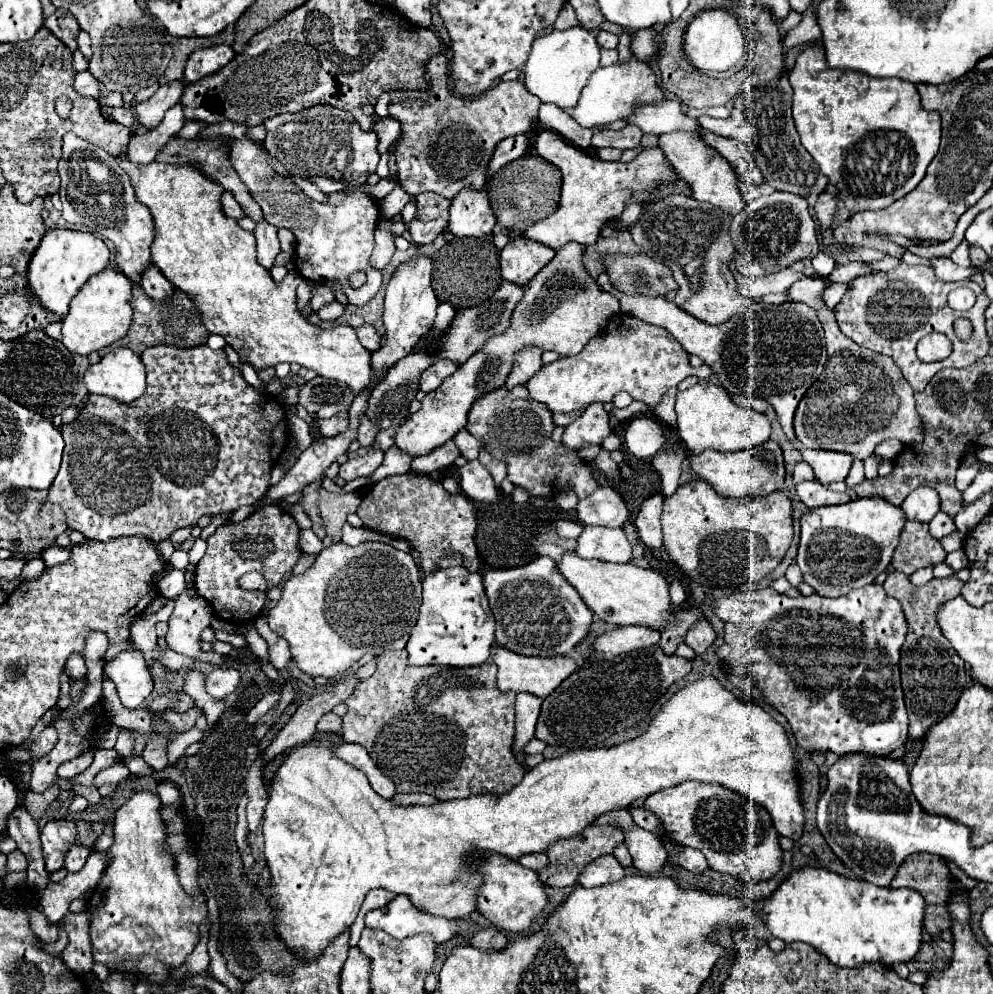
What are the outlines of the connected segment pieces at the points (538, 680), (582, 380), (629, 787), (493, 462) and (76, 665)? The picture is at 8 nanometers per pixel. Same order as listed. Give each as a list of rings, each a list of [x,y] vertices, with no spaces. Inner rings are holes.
[[[497,646],[493,654],[493,662],[497,664],[497,688],[499,690],[513,690],[513,692],[529,692],[539,698],[549,696],[569,674],[577,670],[577,664],[569,656],[551,656],[551,658],[539,658],[539,656],[521,656],[507,648]]]
[[[619,314],[583,348],[583,352],[579,352],[579,356],[545,364],[527,382],[527,390],[533,400],[545,404],[551,412],[573,412],[583,410],[593,402],[611,402],[621,390],[629,392],[635,400],[645,402],[649,408],[655,408],[663,394],[695,374],[693,370],[689,354],[667,330]]]
[[[705,676],[689,686],[685,686],[683,690],[679,690],[663,708],[661,712],[653,718],[653,722],[649,724],[647,732],[635,740],[629,740],[625,744],[613,746],[613,748],[595,748],[595,750],[573,750],[567,752],[561,758],[553,758],[553,760],[543,760],[539,766],[531,768],[525,772],[523,780],[519,782],[519,786],[515,786],[509,794],[503,796],[491,796],[491,794],[481,794],[481,796],[469,796],[463,800],[449,800],[449,802],[435,802],[431,806],[397,806],[391,800],[381,798],[371,786],[369,780],[363,772],[359,772],[357,768],[353,768],[351,764],[339,760],[333,754],[331,746],[299,746],[295,748],[295,752],[291,752],[287,756],[287,760],[283,762],[283,766],[279,768],[277,776],[271,780],[269,786],[269,802],[265,808],[265,818],[263,818],[263,836],[265,836],[265,858],[267,858],[267,866],[271,872],[271,910],[273,910],[273,926],[275,926],[275,936],[297,956],[303,956],[305,962],[311,962],[315,958],[319,958],[327,944],[331,940],[335,940],[339,934],[347,932],[351,928],[351,924],[357,918],[357,912],[363,904],[363,898],[367,896],[369,890],[373,888],[383,888],[389,890],[393,894],[403,894],[409,900],[413,900],[413,904],[433,916],[443,916],[443,918],[465,918],[471,912],[475,912],[475,892],[481,884],[481,876],[477,874],[477,866],[473,864],[471,856],[477,854],[473,850],[495,850],[503,856],[509,856],[511,860],[517,860],[519,856],[527,854],[527,852],[545,852],[549,844],[553,844],[557,838],[571,838],[575,834],[579,834],[583,828],[587,828],[589,824],[593,824],[593,820],[609,810],[619,810],[619,808],[629,808],[635,800],[643,800],[663,788],[671,788],[677,786],[681,782],[687,780],[699,780],[699,782],[717,782],[733,792],[745,794],[753,800],[757,800],[763,808],[769,810],[775,828],[779,830],[781,836],[785,838],[801,838],[803,834],[803,806],[801,806],[801,798],[799,798],[799,778],[795,772],[795,752],[793,746],[789,744],[789,738],[783,730],[781,724],[777,724],[763,708],[747,704],[739,698],[735,698],[729,690],[725,690],[713,676]]]
[[[483,446],[483,450],[479,452],[479,462],[489,470],[489,474],[491,474],[493,480],[495,480],[495,484],[501,484],[501,480],[507,476],[507,464],[505,464],[503,460],[493,458],[487,450],[489,450],[489,448]]]
[[[71,656],[67,660],[67,666],[65,666],[65,674],[71,678],[71,680],[87,680],[87,666],[85,666],[85,660],[81,656]]]

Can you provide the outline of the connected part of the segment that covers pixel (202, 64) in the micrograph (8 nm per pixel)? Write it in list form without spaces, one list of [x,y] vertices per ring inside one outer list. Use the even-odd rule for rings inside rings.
[[[227,44],[193,50],[185,62],[185,80],[197,82],[201,78],[207,78],[215,74],[219,68],[223,68],[225,64],[229,64],[233,56],[235,56],[233,48]]]

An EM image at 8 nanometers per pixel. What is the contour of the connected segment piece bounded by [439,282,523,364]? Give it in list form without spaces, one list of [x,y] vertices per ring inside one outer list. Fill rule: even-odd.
[[[503,282],[489,302],[483,302],[475,308],[457,310],[455,324],[451,324],[451,328],[447,328],[447,332],[443,332],[443,336],[439,336],[439,350],[441,350],[439,354],[447,356],[447,360],[455,360],[455,364],[465,364],[467,358],[473,356],[473,352],[483,350],[483,344],[491,336],[497,336],[497,334],[505,332],[505,328],[509,328],[511,314],[515,310],[515,306],[519,304],[521,296],[523,296],[521,286],[511,284],[511,282]]]

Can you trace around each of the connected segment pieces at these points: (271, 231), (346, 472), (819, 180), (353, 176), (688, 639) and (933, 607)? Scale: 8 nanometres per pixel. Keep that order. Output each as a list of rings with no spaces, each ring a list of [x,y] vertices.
[[[261,220],[255,228],[255,238],[257,238],[257,260],[263,268],[271,270],[275,264],[277,254],[281,252],[279,248],[279,238],[277,238],[277,228]]]
[[[371,448],[363,456],[353,456],[345,464],[341,464],[339,476],[345,482],[355,480],[355,478],[369,478],[381,462],[383,462],[383,452],[377,448]]]
[[[781,76],[779,82],[765,84],[761,88],[751,88],[741,92],[735,98],[735,108],[729,118],[717,120],[709,116],[701,116],[699,124],[703,130],[725,138],[737,138],[749,146],[751,156],[755,158],[757,166],[761,168],[765,182],[779,192],[791,192],[797,196],[819,194],[827,188],[827,176],[821,174],[819,166],[813,162],[811,154],[803,148],[799,134],[793,126],[791,116],[791,102],[793,102],[793,88],[789,86],[787,76]]]
[[[313,106],[305,112],[279,114],[265,122],[265,148],[281,162],[293,178],[313,182],[323,194],[333,194],[343,188],[365,184],[379,162],[377,134],[363,132],[357,120],[335,106]]]
[[[701,620],[693,630],[687,632],[685,636],[685,644],[691,646],[695,650],[697,656],[701,656],[703,652],[707,652],[715,642],[715,630],[709,626],[707,620]]]
[[[891,570],[885,580],[885,592],[901,602],[905,618],[907,618],[907,636],[901,646],[901,682],[905,692],[905,704],[909,712],[909,738],[921,740],[927,730],[949,716],[967,684],[965,664],[959,654],[951,648],[947,638],[941,634],[935,616],[939,612],[939,604],[961,594],[963,582],[957,576],[949,578],[933,578],[923,588],[911,588],[909,578],[903,572]]]

